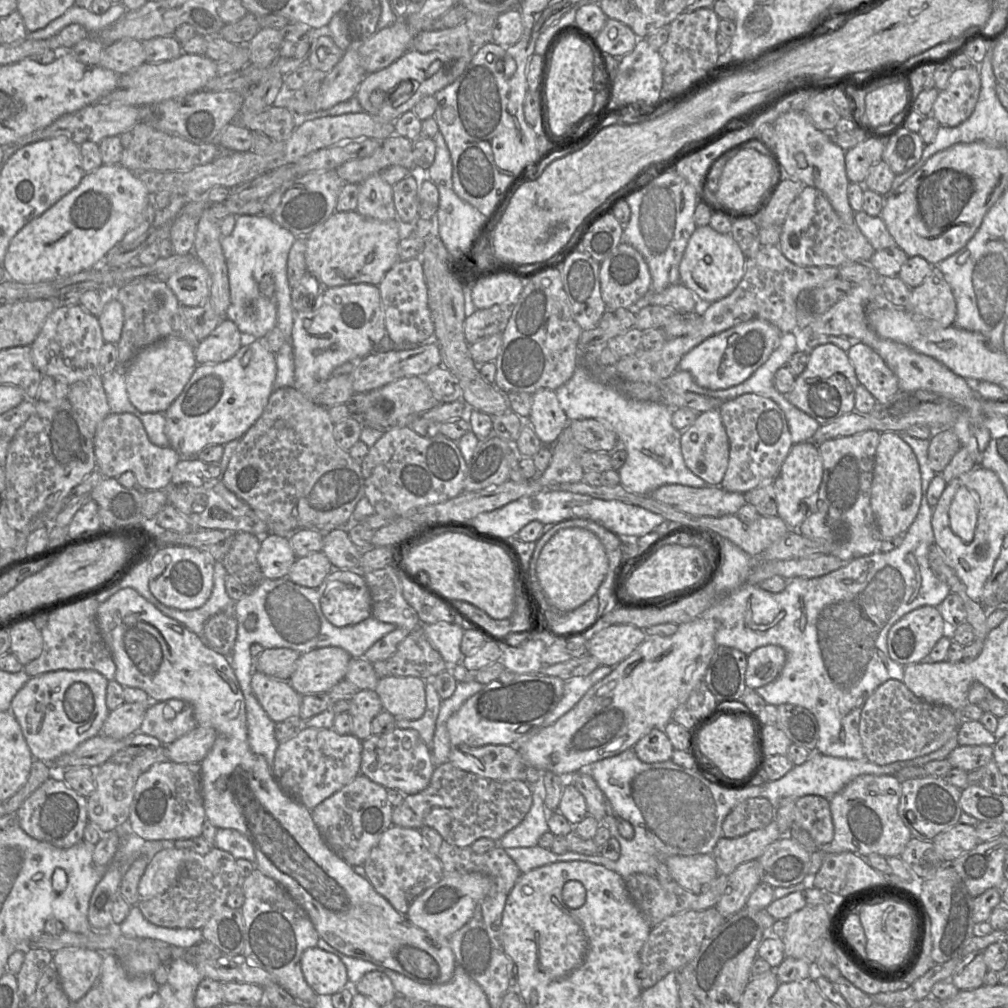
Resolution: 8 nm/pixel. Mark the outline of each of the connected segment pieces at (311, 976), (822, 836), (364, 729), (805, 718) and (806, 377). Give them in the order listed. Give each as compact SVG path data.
M309 948L302 954L300 963L304 979L319 997L331 997L349 986L346 967L334 954Z
M806 795L796 799L794 827L806 830L818 847L829 844L834 838L830 798Z
M359 690L349 703L351 734L364 741L372 735L371 723L383 710L382 702L375 690Z
M781 704L777 706L777 710L776 725L791 742L811 752L817 752L819 725L816 717L808 709L798 705Z
M831 343L818 345L806 351L809 352L806 368L795 378L793 389L784 395L786 399L814 418L820 425L855 411L855 389L859 382L847 352Z

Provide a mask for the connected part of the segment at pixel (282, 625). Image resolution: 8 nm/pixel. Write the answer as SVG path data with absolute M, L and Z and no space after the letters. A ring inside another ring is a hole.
M287 577L279 579L264 578L257 587L252 590L246 590L245 594L234 603L234 613L237 619L237 637L233 653L230 657L230 664L238 680L246 703L246 716L248 710L247 696L251 700L249 692L253 692L251 686L252 674L254 672L254 659L250 653L250 647L254 643L262 645L265 649L270 648L290 648L300 654L310 652L314 649L323 647L340 647L347 651L352 658L363 657L365 652L378 640L392 632L395 625L391 623L381 622L374 617L369 618L355 624L345 627L336 627L331 624L324 616L319 602L319 592L316 588L309 588L293 583ZM250 614L257 617L256 628L253 631L247 631L244 622Z

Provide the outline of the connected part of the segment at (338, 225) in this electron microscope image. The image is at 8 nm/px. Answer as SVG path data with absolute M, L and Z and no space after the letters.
M335 211L324 223L306 236L306 268L327 288L371 284L378 286L384 275L399 261L397 247L400 241L399 219L381 221L360 215L357 211Z

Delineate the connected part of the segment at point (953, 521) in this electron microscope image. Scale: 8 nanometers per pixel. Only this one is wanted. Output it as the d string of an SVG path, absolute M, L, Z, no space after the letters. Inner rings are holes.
M959 487L949 508L950 527L963 542L972 541L978 520L976 495L966 487Z

